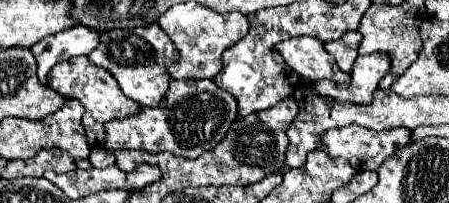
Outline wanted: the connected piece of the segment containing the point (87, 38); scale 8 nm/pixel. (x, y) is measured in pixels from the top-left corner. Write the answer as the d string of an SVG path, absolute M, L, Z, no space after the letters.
M76 25L68 31L42 39L30 49L38 63L38 79L46 83L48 71L64 59L70 59L76 55L90 55L90 51L98 47L98 39L100 39L100 31L92 27L82 27L82 25Z

